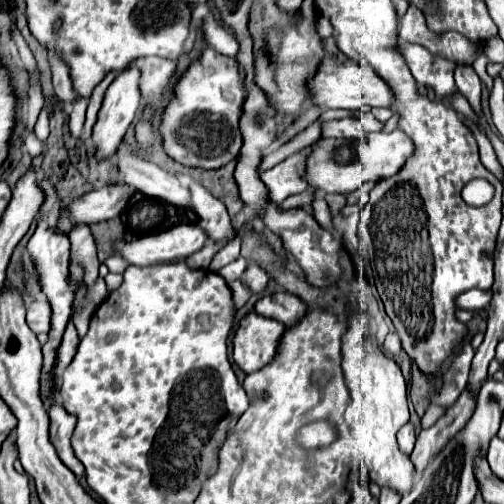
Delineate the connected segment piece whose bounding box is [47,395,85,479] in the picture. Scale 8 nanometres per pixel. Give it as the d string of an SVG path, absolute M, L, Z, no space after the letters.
M53 395L53 397L49 399L49 409L47 409L47 413L49 413L49 417L51 417L51 429L49 429L49 433L51 433L51 443L55 445L55 449L57 449L57 453L59 453L59 459L75 473L77 479L81 479L85 471L83 471L81 461L75 457L75 453L73 453L73 449L71 449L71 435L73 435L77 417L65 411L65 407L61 405L61 401L59 401L57 395Z

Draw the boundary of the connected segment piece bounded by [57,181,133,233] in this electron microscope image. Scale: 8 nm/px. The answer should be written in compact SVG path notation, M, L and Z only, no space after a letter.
M125 181L95 189L83 197L75 199L67 209L61 211L57 229L61 233L69 233L73 223L89 225L89 223L119 217L125 211L131 197L133 197L133 187L127 185Z

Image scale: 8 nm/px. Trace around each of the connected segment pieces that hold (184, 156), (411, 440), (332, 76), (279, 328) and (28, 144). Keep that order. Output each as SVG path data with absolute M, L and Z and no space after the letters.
M205 49L201 59L179 77L175 83L175 97L165 109L161 135L167 155L181 165L201 169L219 169L237 159L243 147L239 119L245 99L247 85L239 61L215 49Z
M411 421L397 433L397 441L399 441L401 451L405 451L405 453L411 453L413 451L413 445L415 445L415 429L413 429Z
M347 61L341 65L323 63L315 77L309 83L311 87L311 101L321 105L323 109L351 109L357 111L363 105L369 107L389 107L393 103L393 91L389 89L387 81L379 77L371 67L361 67L355 61Z
M247 313L233 335L233 349L235 349L235 363L245 371L253 373L265 367L275 351L285 325L275 319L261 317L257 313Z
M25 129L25 137L23 137L23 139L25 139L25 149L27 149L27 153L29 153L31 157L43 153L43 143L37 139L37 135L35 135L33 131Z

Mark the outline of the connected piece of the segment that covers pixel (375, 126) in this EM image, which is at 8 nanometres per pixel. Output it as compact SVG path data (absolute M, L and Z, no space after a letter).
M361 113L361 117L357 117L357 119L361 121L361 125L363 125L363 129L365 129L367 133L383 131L383 127L385 127L385 123L381 123L379 119L375 119L371 113Z

